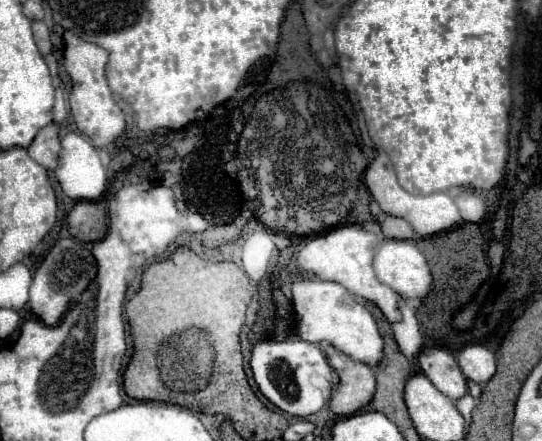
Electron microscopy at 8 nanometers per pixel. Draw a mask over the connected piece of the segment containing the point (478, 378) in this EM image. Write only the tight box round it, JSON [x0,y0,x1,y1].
[457,344,496,383]

